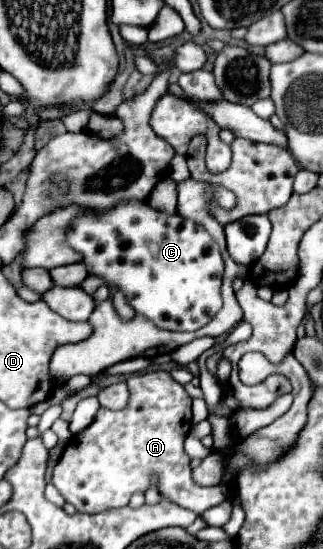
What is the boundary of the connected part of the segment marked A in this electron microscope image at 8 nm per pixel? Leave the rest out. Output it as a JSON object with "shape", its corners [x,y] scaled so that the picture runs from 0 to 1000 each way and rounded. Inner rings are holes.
{"shape":[[[489,674],[402,685],[396,710],[402,729],[390,743],[353,749],[313,741],[291,769],[204,809],[161,863],[161,882],[204,914],[272,936],[378,925],[409,900],[464,889],[471,867],[489,871],[495,903],[607,936],[632,936],[700,911],[693,885],[638,889],[594,874],[588,831],[570,823],[570,798],[594,776],[594,725],[570,703],[539,696],[526,678]]]}

